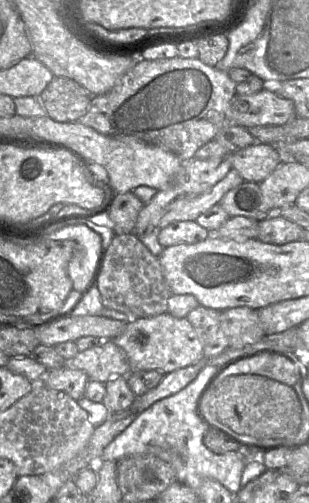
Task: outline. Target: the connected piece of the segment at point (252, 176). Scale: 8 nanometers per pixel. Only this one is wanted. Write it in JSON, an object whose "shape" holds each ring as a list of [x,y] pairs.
{"shape":[[[255,142],[232,153],[231,163],[244,181],[260,183],[280,165],[281,156],[275,146]]]}

